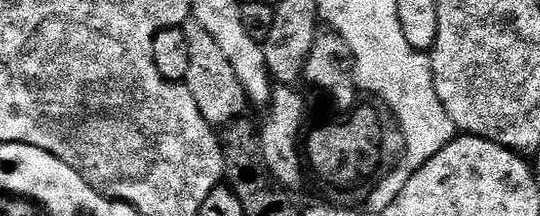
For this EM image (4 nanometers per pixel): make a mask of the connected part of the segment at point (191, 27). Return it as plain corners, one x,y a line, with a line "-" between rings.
188,20
182,27
185,38
189,42
189,74
185,81
189,94
193,94
193,102
197,102
197,110
201,110
204,118
212,126
230,125
231,121
238,120
249,108
247,91
237,82
237,74
233,66
229,66
229,58
218,48
217,42
195,20

